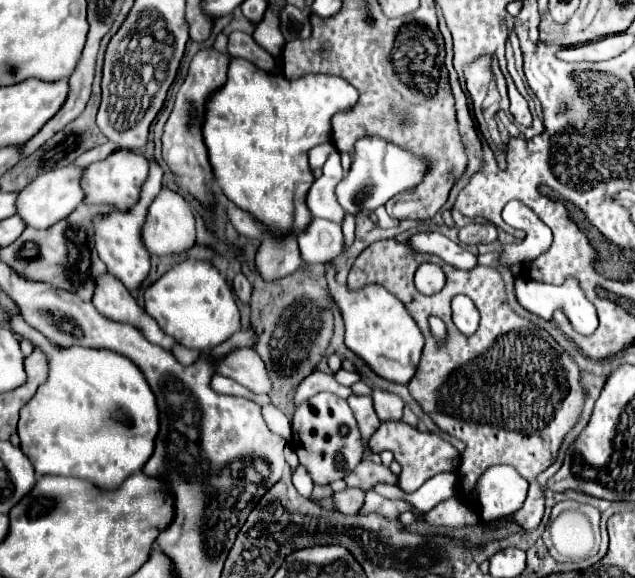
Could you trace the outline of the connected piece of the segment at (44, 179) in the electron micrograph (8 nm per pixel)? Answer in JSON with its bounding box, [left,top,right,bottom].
[16,167,84,229]

